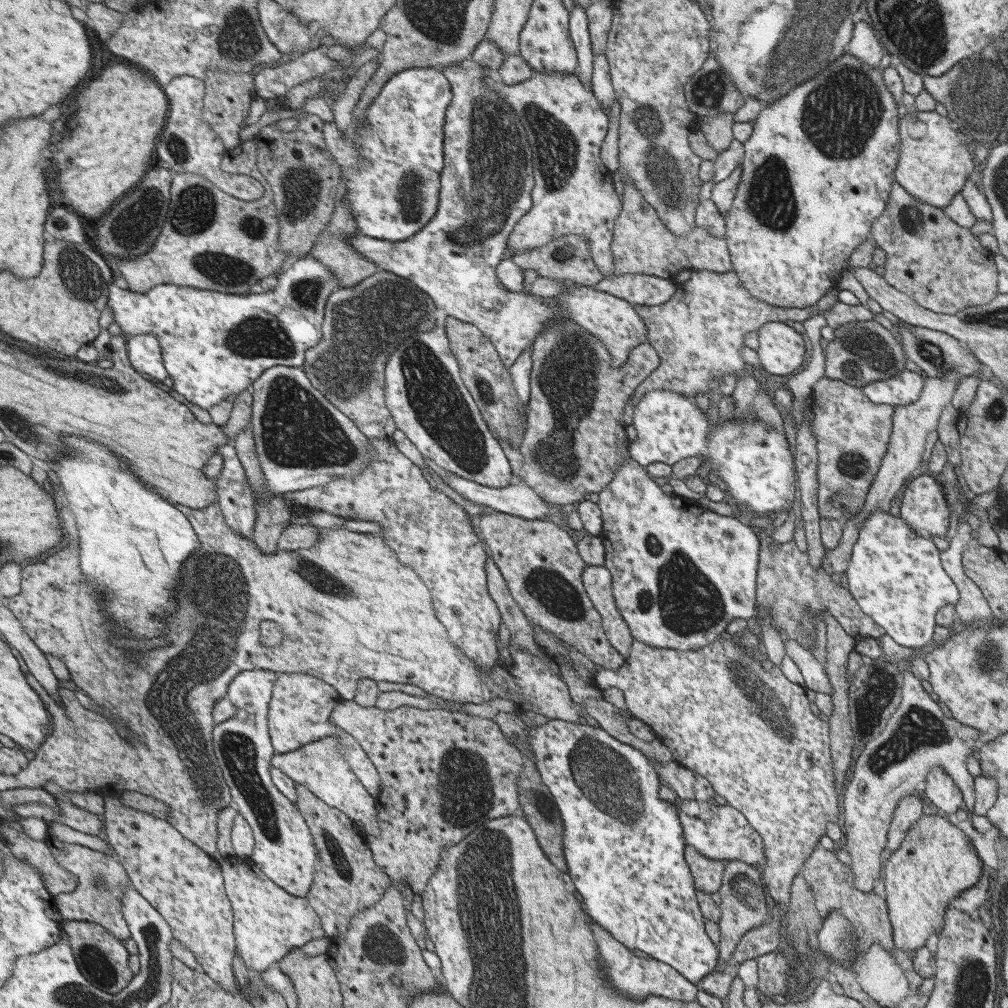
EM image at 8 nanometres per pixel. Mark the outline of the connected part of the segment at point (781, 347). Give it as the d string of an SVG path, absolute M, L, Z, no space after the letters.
M767 322L755 331L759 343L755 352L764 370L775 376L799 370L805 356L805 344L792 327L781 322Z

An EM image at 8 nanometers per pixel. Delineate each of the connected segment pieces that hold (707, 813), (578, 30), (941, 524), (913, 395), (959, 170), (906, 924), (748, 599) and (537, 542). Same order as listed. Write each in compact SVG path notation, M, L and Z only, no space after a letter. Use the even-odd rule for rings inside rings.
M678 797L673 804L678 809L682 832L689 848L695 848L713 860L741 861L750 865L763 860L765 843L738 809L731 808L719 799L716 806L702 800L683 800L682 797Z
M575 5L569 12L568 32L577 53L576 76L583 86L591 91L592 46L588 33L588 20L583 8Z
M924 473L907 484L899 506L903 520L919 536L929 540L933 536L947 538L949 506L943 500L941 482Z
M902 370L887 380L875 380L861 389L875 404L890 404L895 408L915 402L923 388L924 380L918 373Z
M912 112L899 119L898 134L901 141L900 158L894 170L894 182L906 189L915 200L945 209L950 200L956 195L957 190L962 190L967 181L967 176L973 172L975 164L971 160L971 143L965 144L965 135L962 132L949 132L949 119L939 116L935 112Z
M923 815L905 833L884 868L886 914L892 928L894 947L915 951L931 934L938 934L946 909L956 896L973 886L981 874L980 858L969 848L969 840L941 816ZM909 852L909 854L907 854Z
M624 456L623 468L616 468L609 484L606 484L597 493L597 506L601 513L602 529L599 536L606 544L603 560L605 569L610 570L613 578L613 596L622 620L629 626L630 636L637 642L642 642L655 648L673 648L675 650L697 650L702 646L711 644L717 636L725 630L729 622L737 618L749 618L755 612L755 572L757 572L757 536L751 532L745 522L741 524L739 518L722 516L715 512L702 509L693 500L686 500L678 495L665 494L659 486L645 472L645 468L633 461L629 456Z
M484 509L478 516L476 527L487 543L492 562L527 620L537 624L543 631L553 634L558 640L573 646L598 668L613 669L624 666L625 658L610 644L605 630L602 629L602 618L587 597L585 586L582 585L582 571L586 565L579 558L576 543L571 539L566 527L543 519L524 519L489 509Z

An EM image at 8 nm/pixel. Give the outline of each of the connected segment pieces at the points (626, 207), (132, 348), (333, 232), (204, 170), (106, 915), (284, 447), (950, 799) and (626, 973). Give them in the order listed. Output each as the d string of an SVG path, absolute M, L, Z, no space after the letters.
M633 184L623 189L622 211L613 221L614 229L610 249L614 274L649 274L657 278L672 278L682 269L724 273L733 267L726 241L709 234L696 226L686 235L673 234L658 217L657 210L650 205Z
M152 332L127 337L130 362L146 376L159 383L170 377L163 357L161 341Z
M343 194L339 198L335 206L334 216L331 216L325 230L317 236L317 242L313 248L313 256L323 262L325 266L329 266L329 270L335 274L335 278L342 284L342 288L352 287L364 278L370 277L377 271L381 270L377 265L361 256L359 252L355 252L353 246L348 243L348 238L351 235L358 234L358 228L353 221L353 215L349 211L349 206L346 205L346 195Z
M191 76L175 78L164 88L171 102L171 115L167 118L167 132L163 132L163 140L159 144L159 158L169 162L169 166L177 172L194 172L214 182L226 194L239 200L255 201L263 193L261 184L252 177L239 173L231 173L223 169L226 163L226 146L220 143L218 132L212 128L203 116L205 107L205 82Z
M47 835L47 845L50 846L59 864L69 872L78 875L79 885L71 893L55 896L55 903L66 921L89 921L104 926L109 932L122 941L132 938L130 924L124 914L124 889L133 885L128 870L119 856L108 856L103 851L96 851L82 845L64 843L57 837Z
M302 367L267 369L251 388L254 396L252 429L257 454L270 486L268 495L307 490L336 478L357 476L372 459L372 446L337 405L312 383Z
M940 766L928 771L924 793L931 804L934 804L939 811L943 811L949 817L953 817L957 808L962 804L961 791Z
M593 924L591 930L595 932L595 940L599 944L599 954L601 954L603 964L605 964L607 980L623 996L627 996L628 999L633 1000L645 999L649 995L662 996L669 1000L680 1000L681 1002L696 1000L695 996L697 996L697 990L699 989L697 984L688 981L682 973L677 972L671 965L659 962L659 960L651 957L649 959L643 959L634 956L630 949L619 944L619 941L616 941L614 937L611 938L597 924Z

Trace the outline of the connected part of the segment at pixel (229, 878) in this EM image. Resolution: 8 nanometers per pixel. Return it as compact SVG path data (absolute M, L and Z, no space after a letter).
M229 855L221 862L221 867L227 894L234 905L237 954L248 969L265 972L276 966L293 948L299 949L312 940L327 937L322 916L311 906L307 897L287 892L244 858Z

